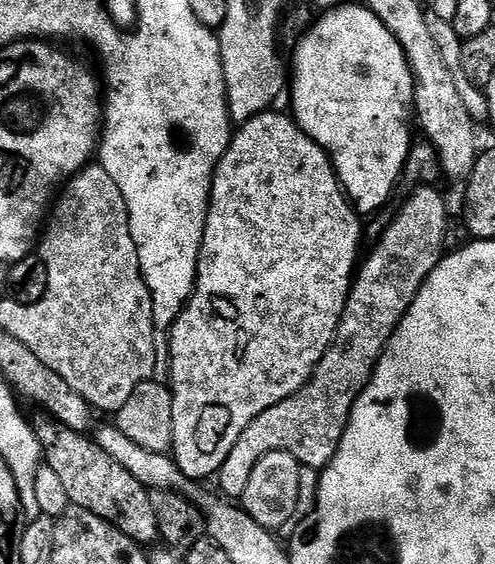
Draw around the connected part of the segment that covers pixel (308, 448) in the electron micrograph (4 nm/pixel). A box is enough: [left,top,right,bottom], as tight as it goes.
[218,186,447,498]

